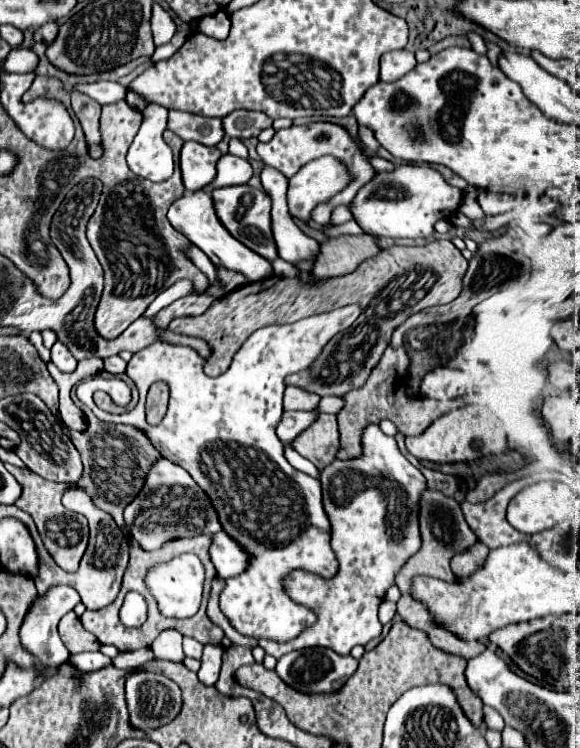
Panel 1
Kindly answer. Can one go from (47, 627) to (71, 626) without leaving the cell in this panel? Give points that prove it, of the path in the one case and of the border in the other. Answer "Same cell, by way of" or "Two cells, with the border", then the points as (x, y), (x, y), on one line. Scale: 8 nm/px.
Two cells, with the border (70, 654), (67, 647), (65, 647), (63, 641), (61, 641), (58, 632), (58, 624), (59, 621), (67, 613), (69, 613), (69, 611), (73, 610)

